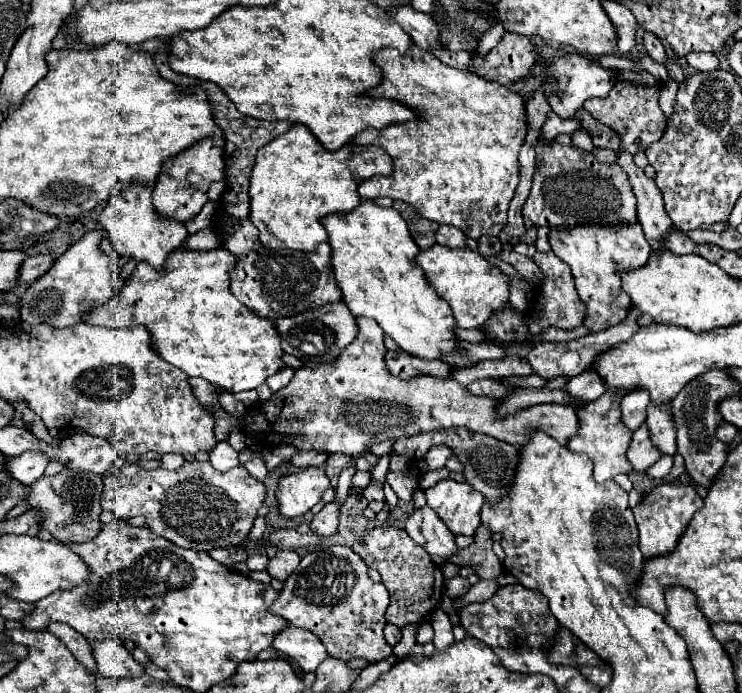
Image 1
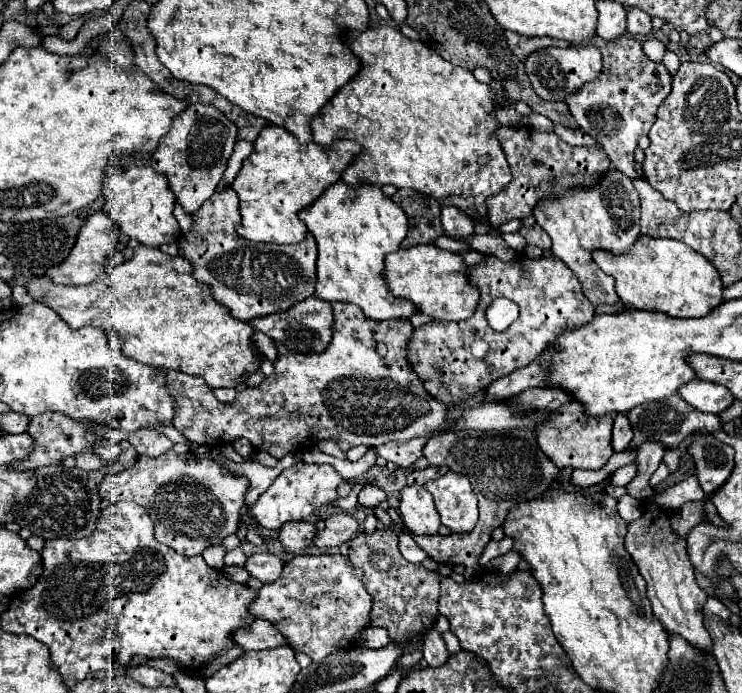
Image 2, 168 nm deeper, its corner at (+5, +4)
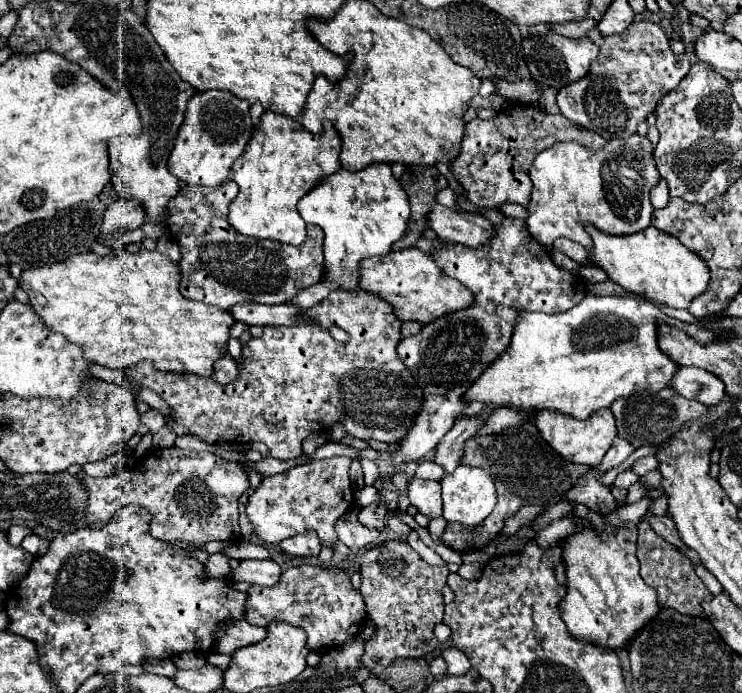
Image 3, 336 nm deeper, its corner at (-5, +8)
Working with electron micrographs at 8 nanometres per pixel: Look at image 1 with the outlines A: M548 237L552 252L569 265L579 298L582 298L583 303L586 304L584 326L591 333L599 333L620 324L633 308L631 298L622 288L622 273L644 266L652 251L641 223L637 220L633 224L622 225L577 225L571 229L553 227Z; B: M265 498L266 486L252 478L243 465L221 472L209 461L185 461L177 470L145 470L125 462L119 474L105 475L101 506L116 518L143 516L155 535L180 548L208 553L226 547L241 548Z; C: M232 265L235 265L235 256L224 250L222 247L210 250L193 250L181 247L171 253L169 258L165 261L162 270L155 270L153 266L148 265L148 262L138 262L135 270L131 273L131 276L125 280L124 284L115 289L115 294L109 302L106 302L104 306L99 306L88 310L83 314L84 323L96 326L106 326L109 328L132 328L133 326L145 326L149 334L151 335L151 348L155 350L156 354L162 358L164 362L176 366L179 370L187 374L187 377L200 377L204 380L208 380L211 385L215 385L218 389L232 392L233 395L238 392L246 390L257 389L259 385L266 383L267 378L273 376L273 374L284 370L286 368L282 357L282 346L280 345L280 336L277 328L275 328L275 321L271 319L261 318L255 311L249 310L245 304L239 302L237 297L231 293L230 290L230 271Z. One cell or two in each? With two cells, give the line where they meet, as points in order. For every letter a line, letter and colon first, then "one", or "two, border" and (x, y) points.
A: one
B: one
C: one

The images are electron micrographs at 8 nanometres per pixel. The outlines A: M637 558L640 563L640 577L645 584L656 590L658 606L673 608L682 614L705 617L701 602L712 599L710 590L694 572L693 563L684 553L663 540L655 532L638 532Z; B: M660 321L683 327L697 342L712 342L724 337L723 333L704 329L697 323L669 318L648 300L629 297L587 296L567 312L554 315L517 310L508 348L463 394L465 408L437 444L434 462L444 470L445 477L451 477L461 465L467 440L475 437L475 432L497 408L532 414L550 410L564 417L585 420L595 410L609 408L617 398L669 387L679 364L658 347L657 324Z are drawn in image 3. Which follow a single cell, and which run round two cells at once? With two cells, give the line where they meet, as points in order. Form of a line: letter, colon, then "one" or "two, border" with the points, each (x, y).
A: one
B: two, border (493, 409), (489, 407), (480, 416), (460, 417), (458, 419)

